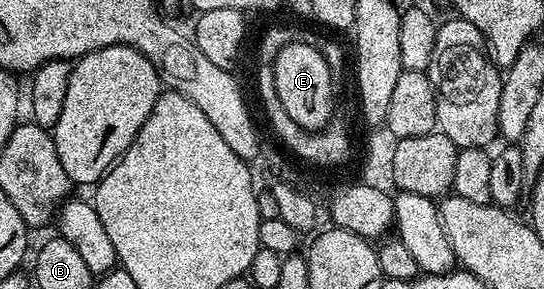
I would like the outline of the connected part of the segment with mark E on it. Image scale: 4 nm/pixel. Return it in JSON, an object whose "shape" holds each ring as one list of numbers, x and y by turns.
{"shape":[[304,41,291,42,280,50,273,64,273,82,275,98,282,115,293,118,299,128,311,133,330,122,331,115,335,112,336,81,325,58,312,44]]}

